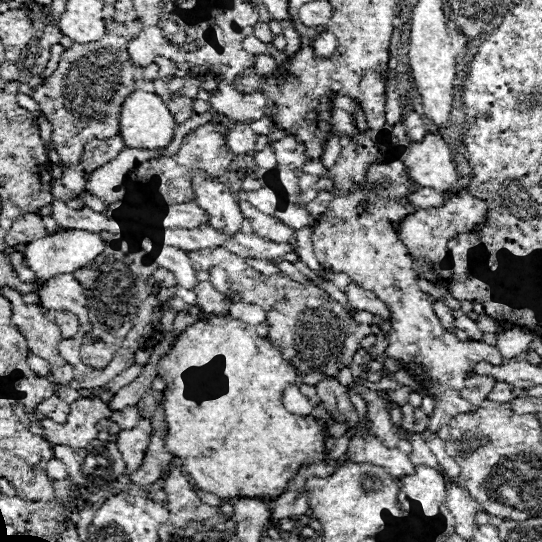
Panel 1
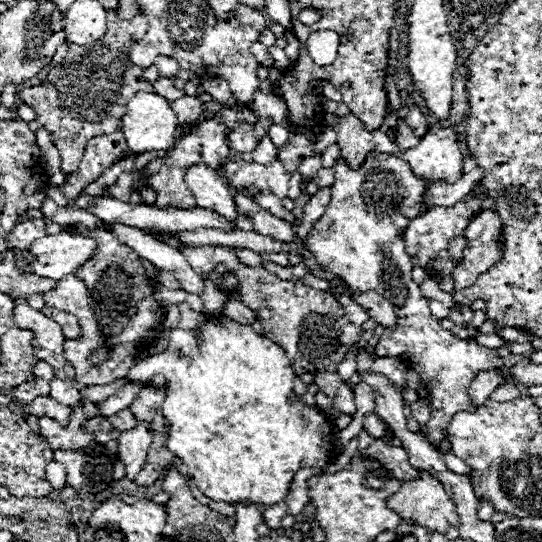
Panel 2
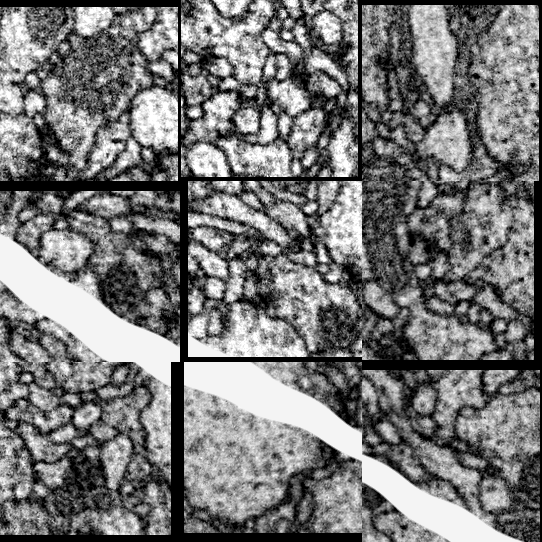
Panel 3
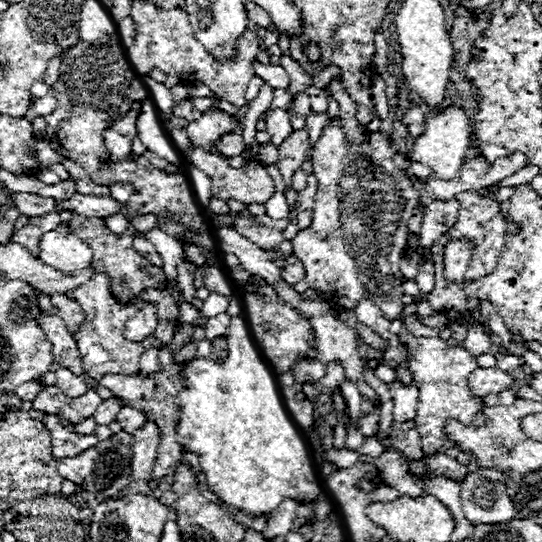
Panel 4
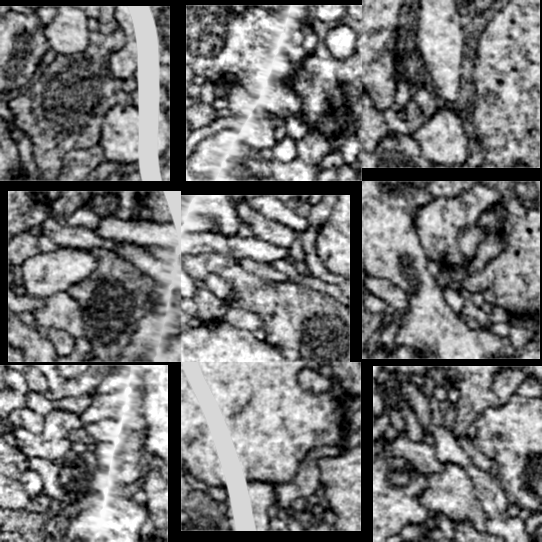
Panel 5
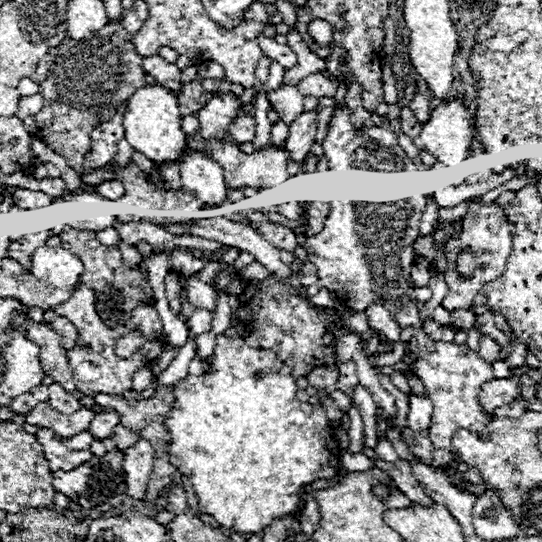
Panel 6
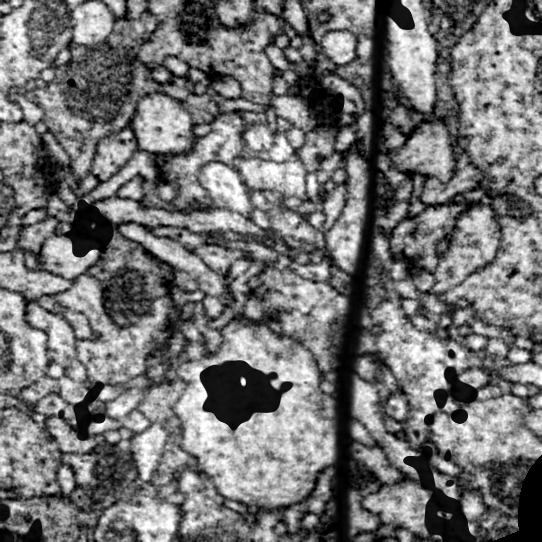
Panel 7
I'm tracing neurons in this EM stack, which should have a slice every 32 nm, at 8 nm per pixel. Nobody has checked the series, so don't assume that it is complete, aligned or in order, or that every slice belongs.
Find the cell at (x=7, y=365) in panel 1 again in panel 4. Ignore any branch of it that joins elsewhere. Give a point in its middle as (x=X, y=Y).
(x=2, y=346)

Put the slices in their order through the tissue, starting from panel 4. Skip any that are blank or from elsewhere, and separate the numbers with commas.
4, 6, 3, 7, 2, 5, 1

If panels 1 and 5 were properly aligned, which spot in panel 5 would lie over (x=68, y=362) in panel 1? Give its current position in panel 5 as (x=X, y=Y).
(x=42, y=373)

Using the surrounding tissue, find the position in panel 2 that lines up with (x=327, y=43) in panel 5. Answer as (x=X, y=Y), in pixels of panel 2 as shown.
(x=309, y=47)

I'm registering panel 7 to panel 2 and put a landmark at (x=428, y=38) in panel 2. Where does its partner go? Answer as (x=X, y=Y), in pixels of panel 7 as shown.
(x=407, y=38)

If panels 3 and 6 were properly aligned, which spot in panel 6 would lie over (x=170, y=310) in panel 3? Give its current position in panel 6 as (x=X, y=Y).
(x=161, y=330)

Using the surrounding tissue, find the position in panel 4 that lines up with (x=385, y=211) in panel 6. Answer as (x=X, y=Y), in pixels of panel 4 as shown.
(x=374, y=203)

